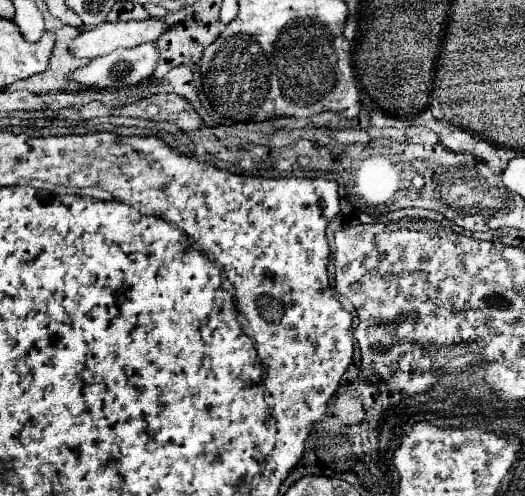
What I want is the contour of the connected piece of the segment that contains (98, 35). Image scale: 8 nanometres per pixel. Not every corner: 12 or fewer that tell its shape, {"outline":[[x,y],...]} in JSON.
{"outline":[[160,20],[104,22],[80,30],[68,48],[90,60],[156,42]]}

